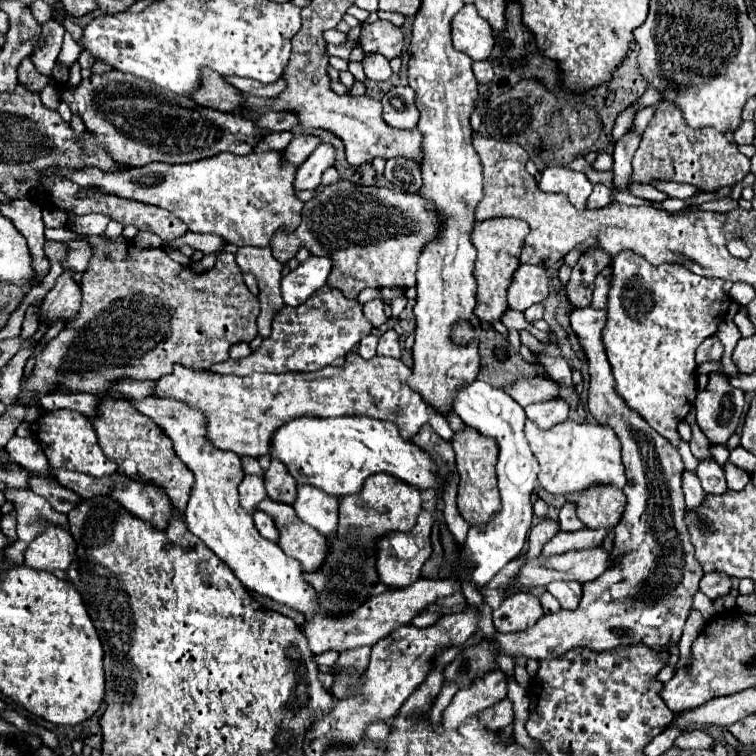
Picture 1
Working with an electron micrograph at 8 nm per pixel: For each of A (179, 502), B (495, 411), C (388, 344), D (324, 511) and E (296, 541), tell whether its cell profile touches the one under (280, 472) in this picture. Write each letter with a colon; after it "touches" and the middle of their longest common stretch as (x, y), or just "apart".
A: apart
B: apart
C: apart
D: touches (295, 493)
E: touches (278, 501)

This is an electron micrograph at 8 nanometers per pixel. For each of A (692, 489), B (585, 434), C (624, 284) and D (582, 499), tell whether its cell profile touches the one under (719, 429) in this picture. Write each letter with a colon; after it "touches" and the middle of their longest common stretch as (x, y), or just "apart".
A: apart
B: apart
C: touches (695, 399)
D: apart

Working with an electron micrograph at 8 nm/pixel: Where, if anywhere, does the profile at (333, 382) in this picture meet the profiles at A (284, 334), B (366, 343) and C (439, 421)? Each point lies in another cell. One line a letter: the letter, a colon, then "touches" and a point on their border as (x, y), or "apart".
A: touches (281, 372)
B: touches (363, 357)
C: touches (427, 414)

